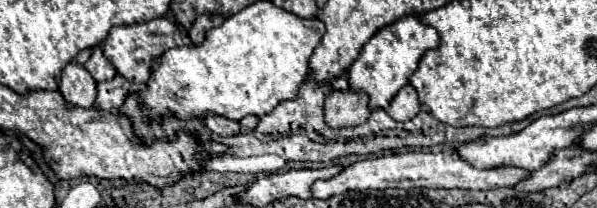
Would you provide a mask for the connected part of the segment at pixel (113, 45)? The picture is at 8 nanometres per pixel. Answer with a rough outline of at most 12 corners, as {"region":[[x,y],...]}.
{"region":[[166,18],[112,28],[102,54],[128,82],[148,82],[154,58],[182,46]]}

